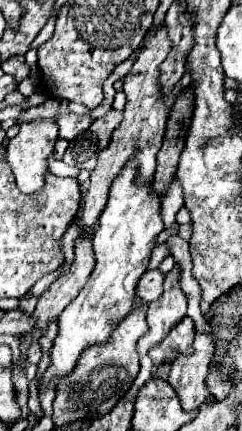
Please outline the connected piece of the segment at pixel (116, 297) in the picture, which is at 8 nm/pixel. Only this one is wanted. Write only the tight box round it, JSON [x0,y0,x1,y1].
[44,159,164,383]

